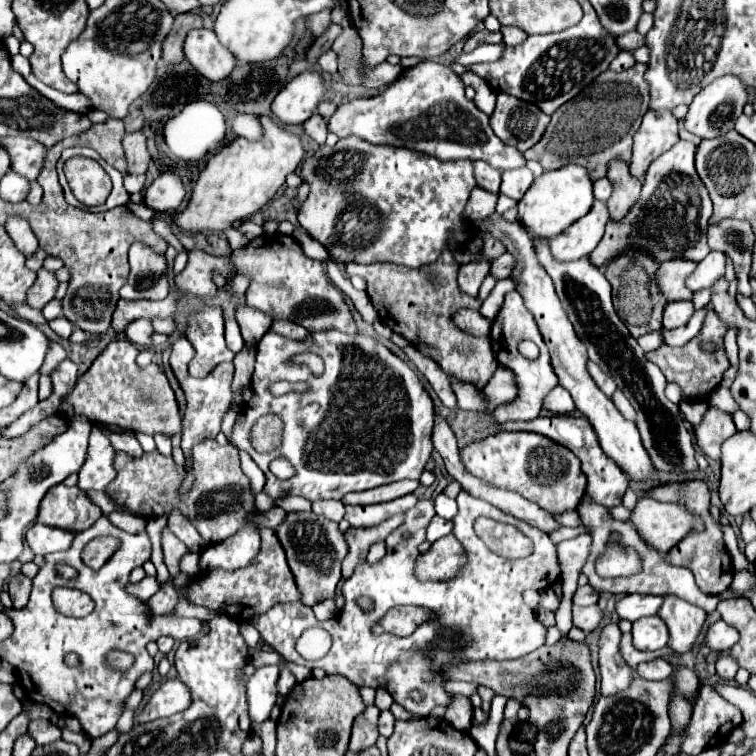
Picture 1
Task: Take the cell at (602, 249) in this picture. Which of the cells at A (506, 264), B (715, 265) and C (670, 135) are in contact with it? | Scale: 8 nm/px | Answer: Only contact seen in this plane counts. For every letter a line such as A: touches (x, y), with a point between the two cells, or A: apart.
A: apart
B: touches (704, 257)
C: touches (659, 155)

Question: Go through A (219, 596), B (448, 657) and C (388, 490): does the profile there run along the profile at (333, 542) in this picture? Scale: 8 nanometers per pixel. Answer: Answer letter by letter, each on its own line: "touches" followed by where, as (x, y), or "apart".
A: touches (287, 563)
B: touches (305, 604)
C: apart

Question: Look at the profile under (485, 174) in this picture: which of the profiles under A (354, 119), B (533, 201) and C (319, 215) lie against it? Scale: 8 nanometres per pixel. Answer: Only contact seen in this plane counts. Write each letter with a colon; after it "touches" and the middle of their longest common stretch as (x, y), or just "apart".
A: touches (489, 164)
B: apart
C: touches (474, 173)

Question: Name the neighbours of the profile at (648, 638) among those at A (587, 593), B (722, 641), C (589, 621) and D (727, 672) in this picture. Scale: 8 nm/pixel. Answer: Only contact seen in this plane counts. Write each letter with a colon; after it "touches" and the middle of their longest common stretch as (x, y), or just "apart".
A: apart
B: apart
C: apart
D: apart

